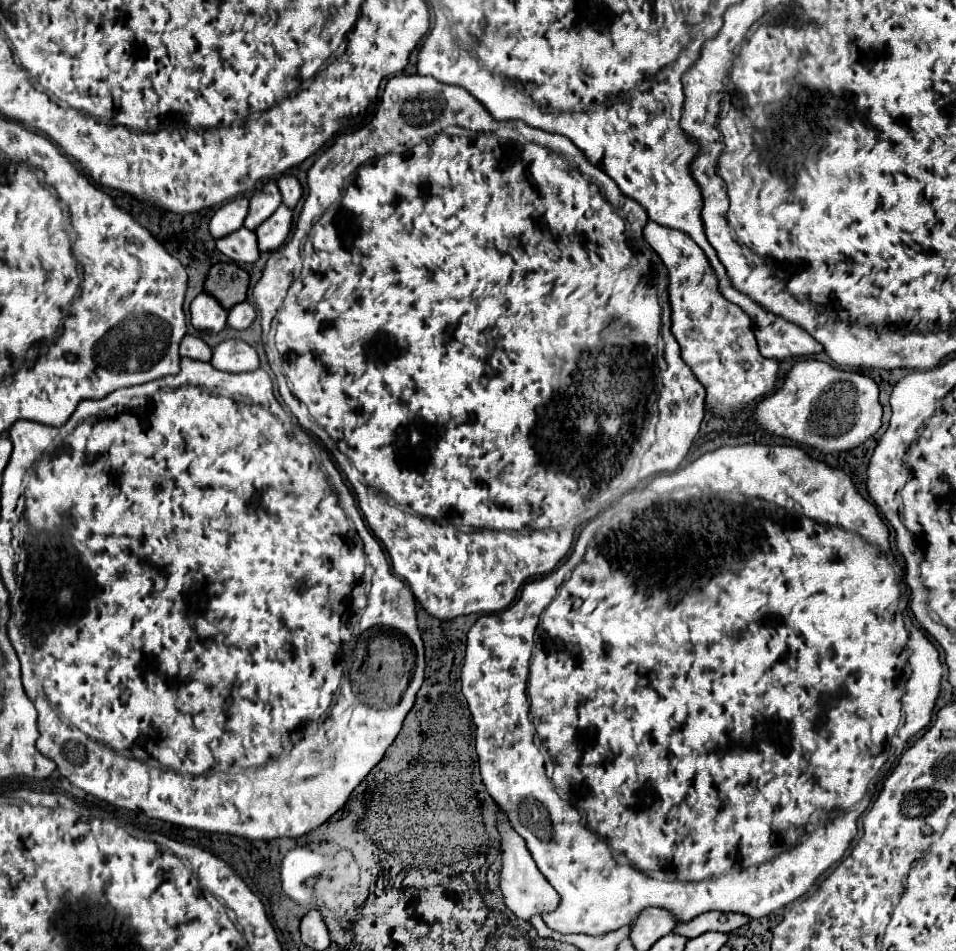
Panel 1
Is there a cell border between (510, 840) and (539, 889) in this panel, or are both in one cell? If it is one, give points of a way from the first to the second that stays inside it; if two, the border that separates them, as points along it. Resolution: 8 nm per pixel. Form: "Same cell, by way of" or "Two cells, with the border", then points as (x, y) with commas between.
Same cell, by way of (529, 866)

